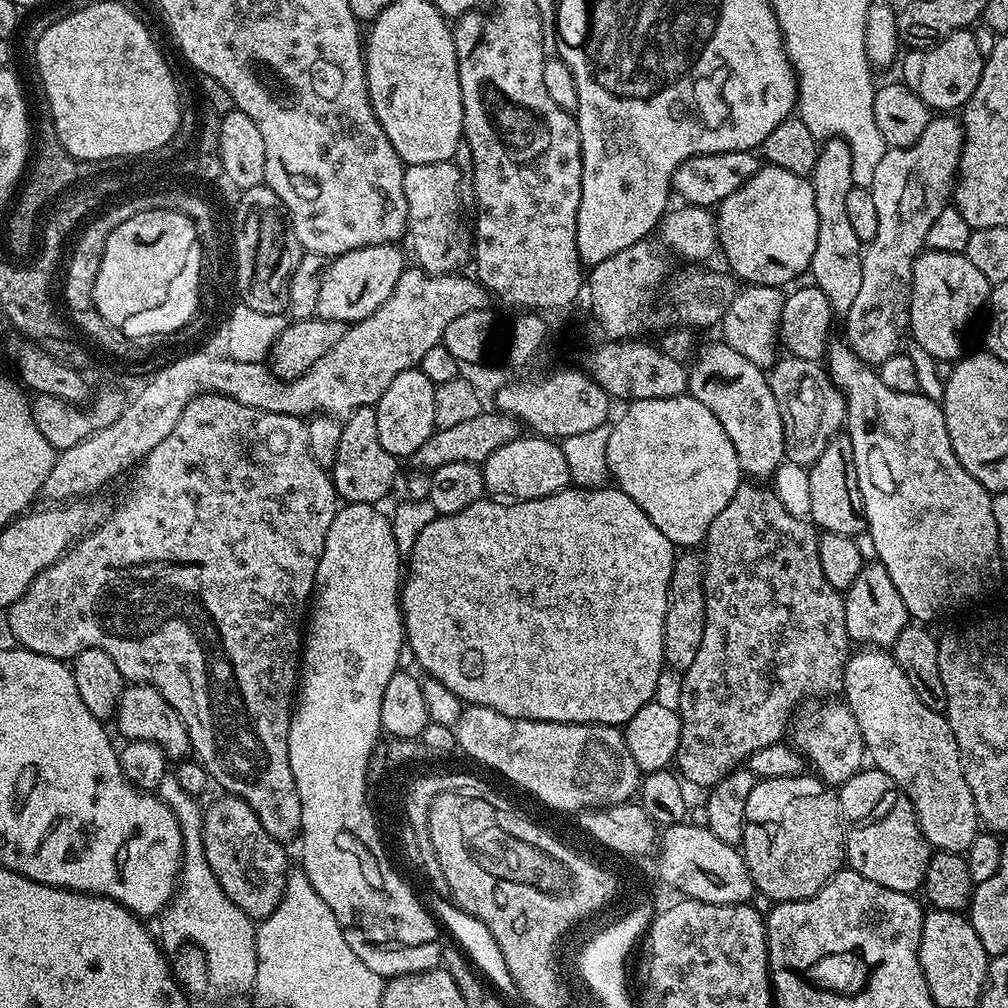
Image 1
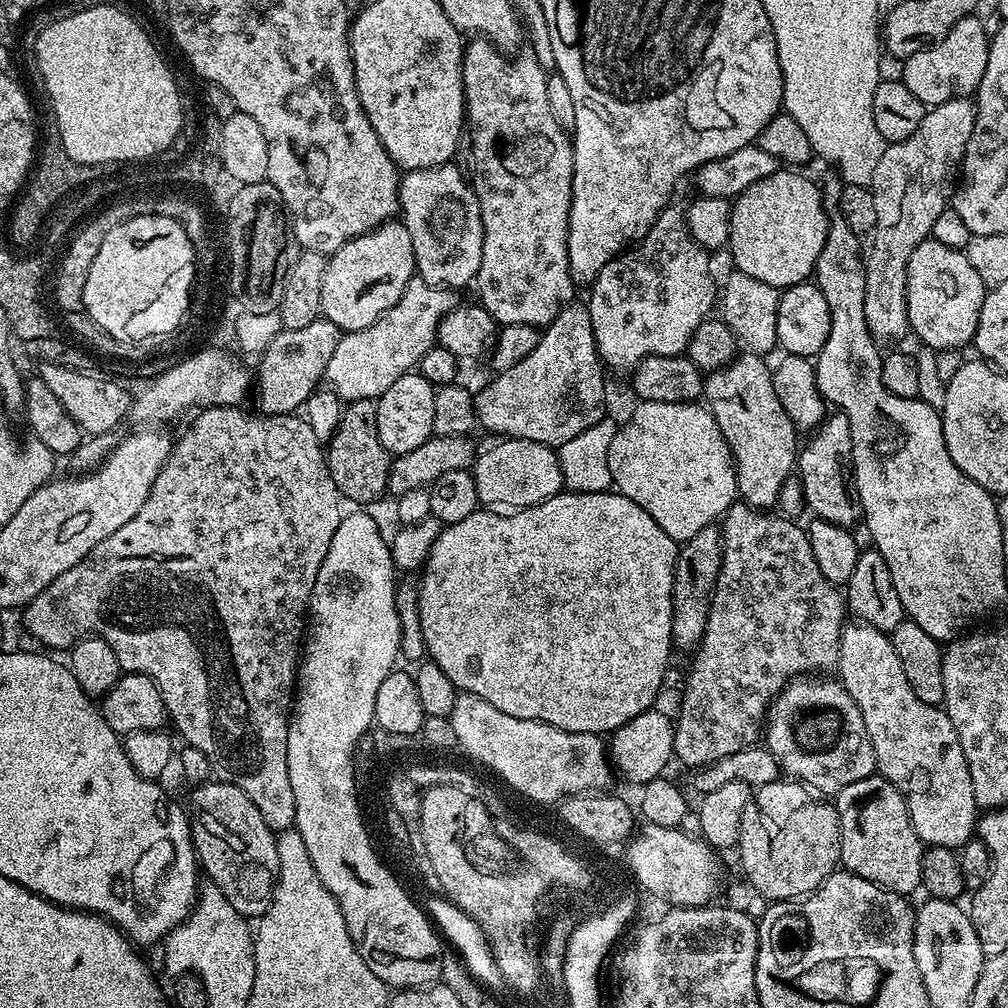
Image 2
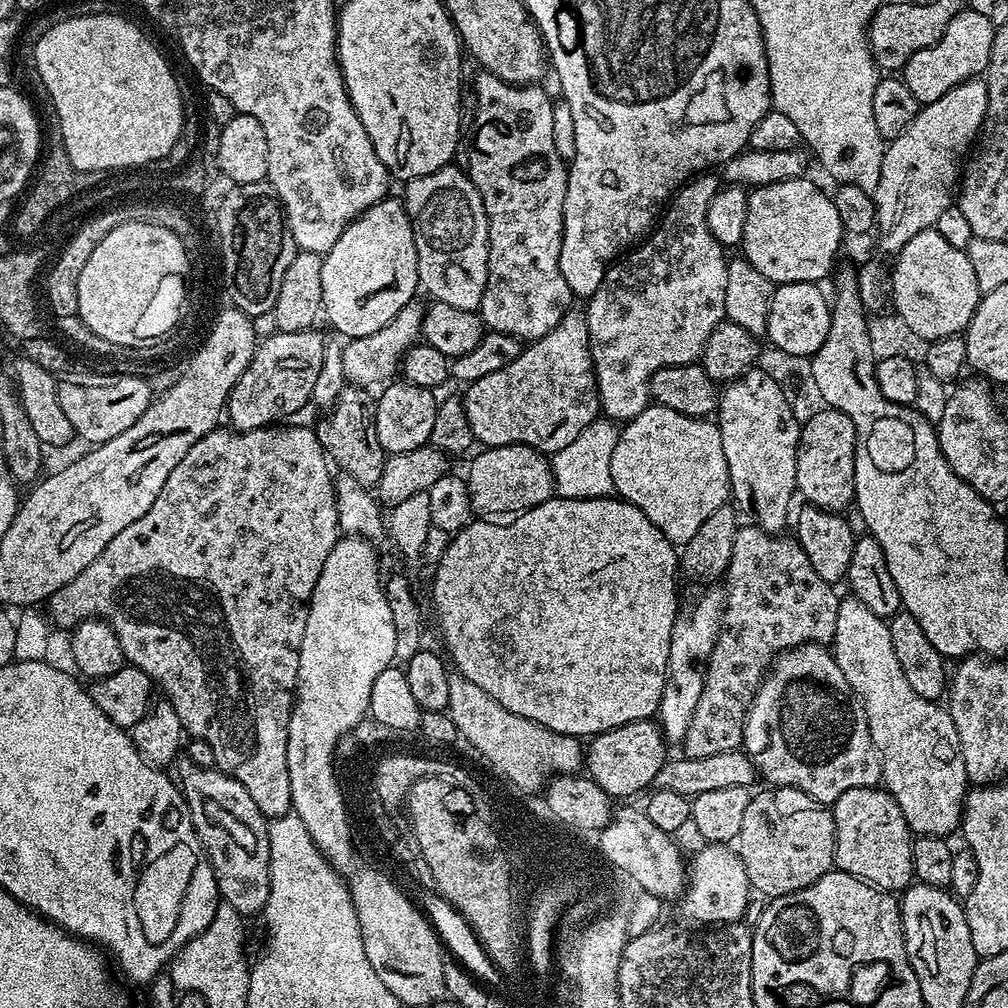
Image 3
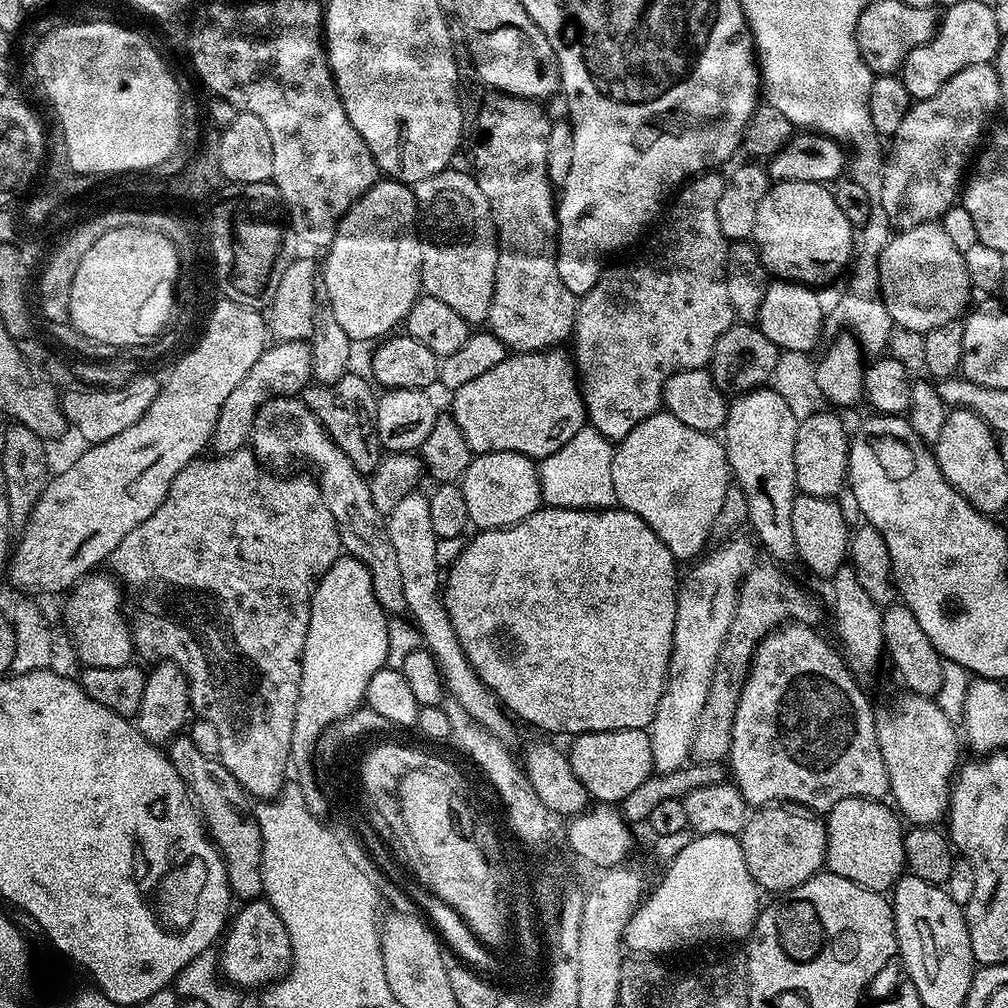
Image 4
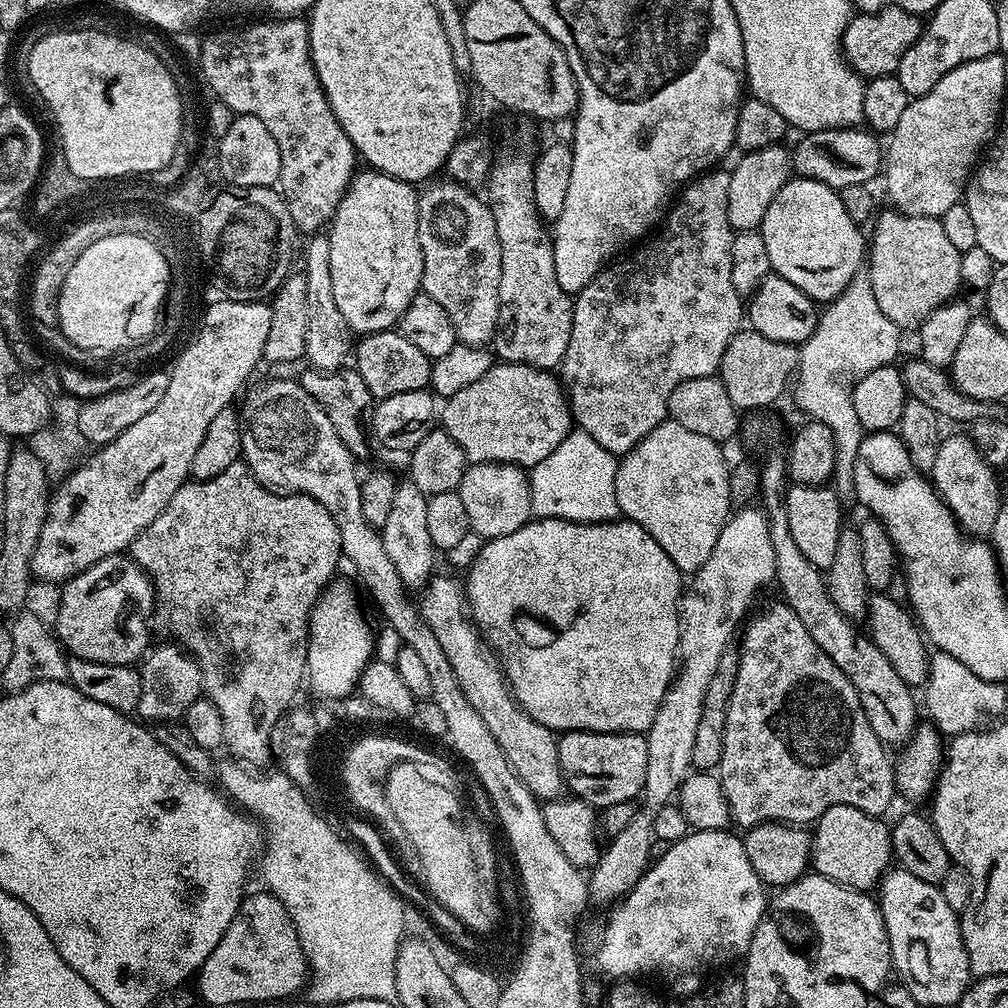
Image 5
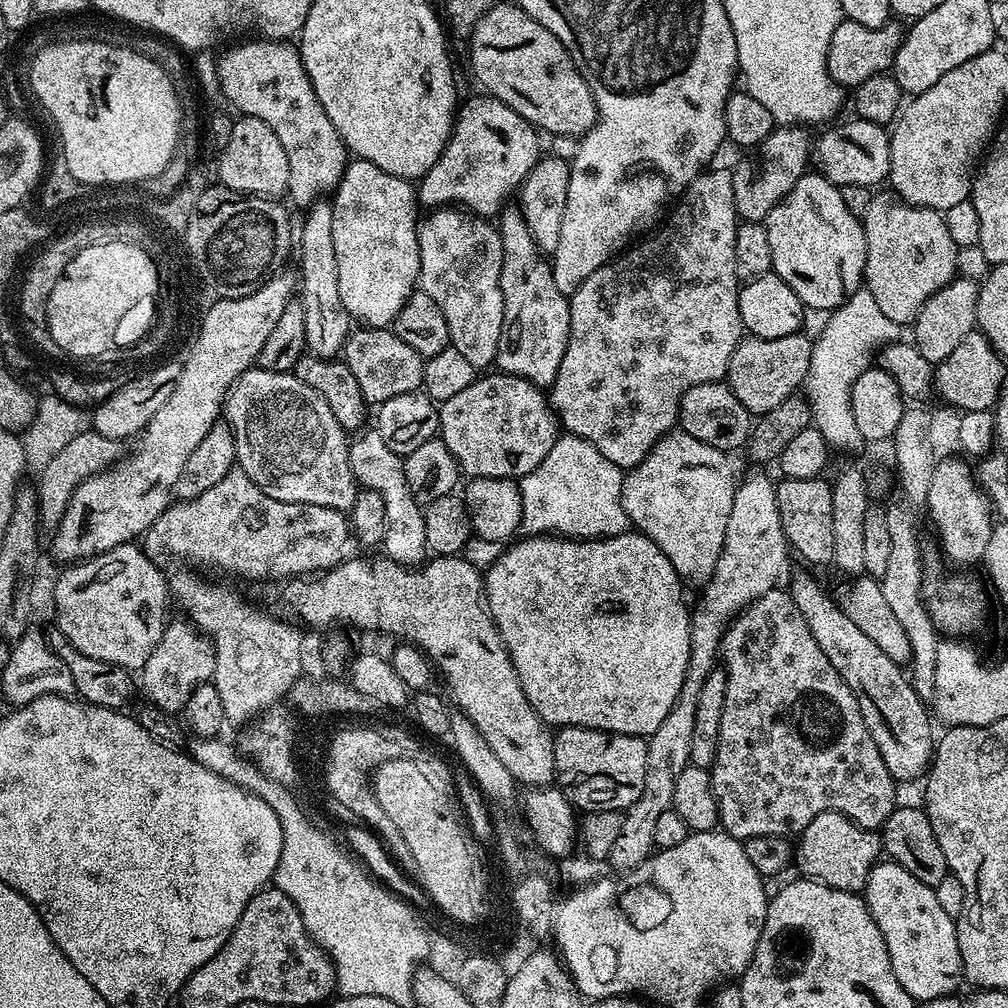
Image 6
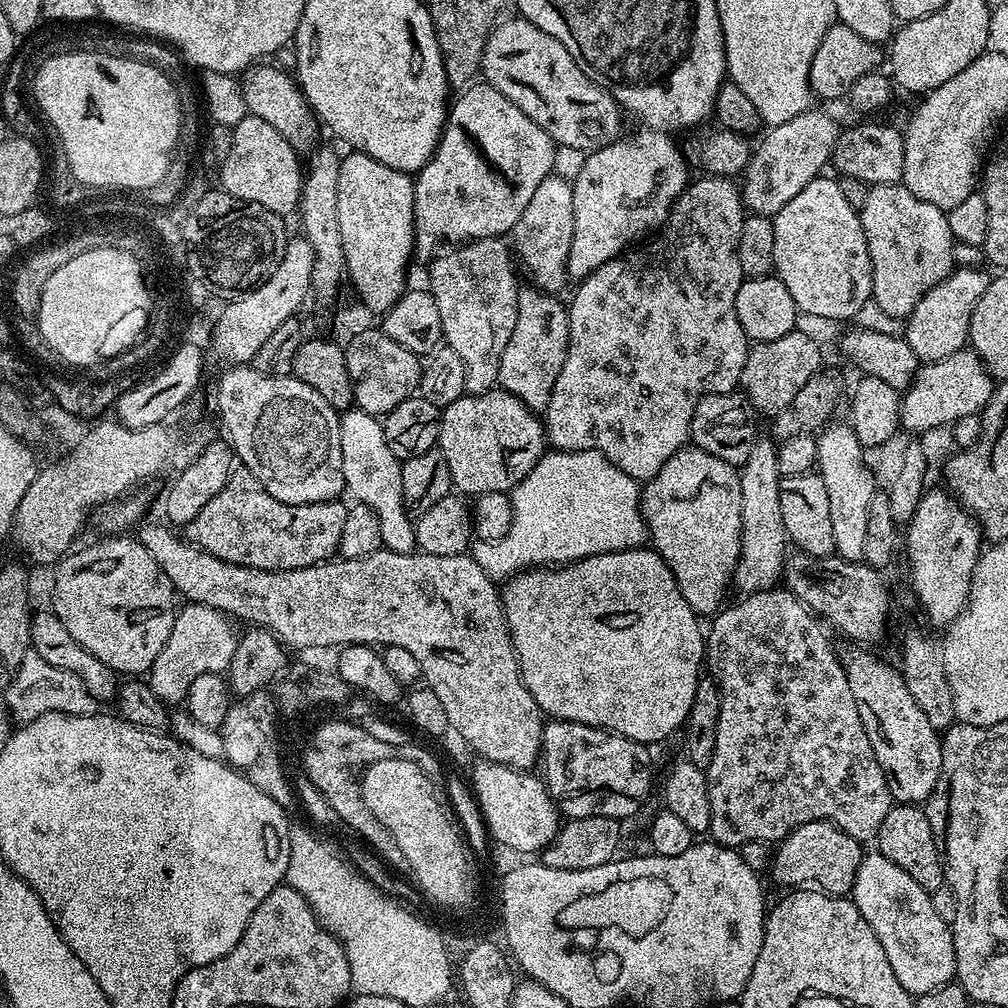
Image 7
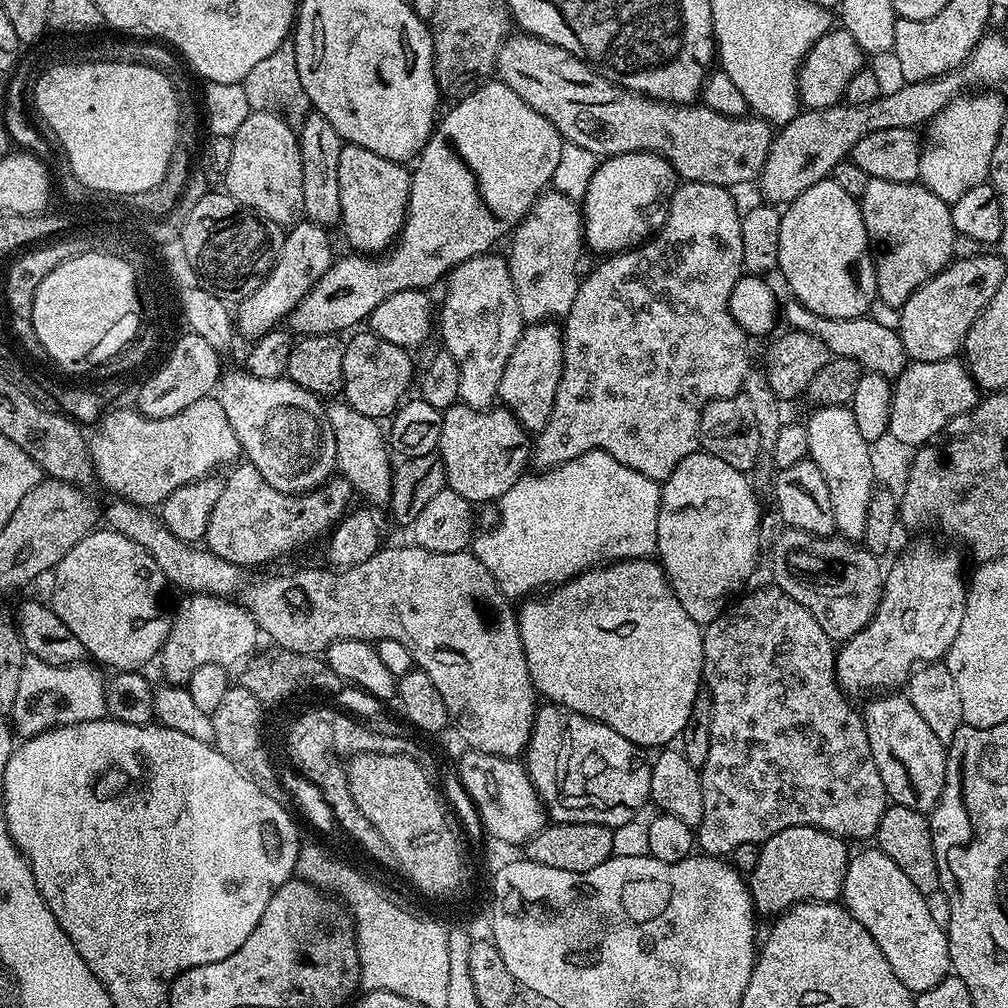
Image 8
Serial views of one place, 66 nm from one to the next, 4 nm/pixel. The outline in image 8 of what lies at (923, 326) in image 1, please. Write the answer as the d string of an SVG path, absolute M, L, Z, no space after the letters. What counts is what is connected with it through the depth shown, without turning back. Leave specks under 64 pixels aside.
M869 179L866 194L858 197L860 213L868 239L880 247L874 256L876 295L885 309L898 310L930 278L934 278L953 259L952 247L957 234L952 209L942 198L919 182L903 184Z

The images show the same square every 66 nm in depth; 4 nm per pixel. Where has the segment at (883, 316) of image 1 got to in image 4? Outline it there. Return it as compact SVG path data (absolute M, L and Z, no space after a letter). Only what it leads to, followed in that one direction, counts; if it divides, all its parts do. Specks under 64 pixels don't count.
M992 64L958 70L934 98L913 103L906 118L902 118L902 126L898 126L895 136L891 137L892 153L887 153L884 162L878 208L884 211L883 219L893 229L939 221L946 210L957 203L970 157L981 143L980 135L988 124L988 115L995 113L999 106L998 74Z

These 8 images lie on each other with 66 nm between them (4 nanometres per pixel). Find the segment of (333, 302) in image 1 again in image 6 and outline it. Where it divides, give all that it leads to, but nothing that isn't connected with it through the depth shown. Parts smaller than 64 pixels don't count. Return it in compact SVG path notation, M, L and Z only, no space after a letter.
M356 158L344 169L344 176L341 178L339 186L334 190L330 203L334 214L334 254L338 254L338 294L342 294L342 306L346 306L348 315L357 325L365 328L388 328L396 319L398 310L402 310L402 306L411 298L413 292L417 291L420 279L420 243L418 242L418 215L416 216L416 208L418 209L417 189L407 180L398 178L394 174L386 174L386 170L374 166L374 162Z

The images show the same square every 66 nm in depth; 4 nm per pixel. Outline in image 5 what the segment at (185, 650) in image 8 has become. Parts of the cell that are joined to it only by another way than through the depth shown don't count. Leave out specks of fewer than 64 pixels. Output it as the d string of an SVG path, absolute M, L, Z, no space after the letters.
M170 642L156 650L154 648L143 659L139 674L142 694L139 696L139 706L136 712L148 724L179 721L185 711L201 697L203 691L199 661L179 645Z

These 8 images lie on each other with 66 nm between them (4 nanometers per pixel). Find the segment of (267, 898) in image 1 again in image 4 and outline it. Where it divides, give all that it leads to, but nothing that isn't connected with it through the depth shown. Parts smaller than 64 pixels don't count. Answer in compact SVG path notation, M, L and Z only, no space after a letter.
M179 734L173 737L166 748L168 760L178 770L184 785L192 794L192 799L200 813L201 821L220 857L224 859L228 885L233 895L247 902L257 899L263 893L262 870L262 838L255 819L244 812L239 812L235 804L246 800L246 793L240 783L226 770L219 758L201 754L194 747L191 735Z

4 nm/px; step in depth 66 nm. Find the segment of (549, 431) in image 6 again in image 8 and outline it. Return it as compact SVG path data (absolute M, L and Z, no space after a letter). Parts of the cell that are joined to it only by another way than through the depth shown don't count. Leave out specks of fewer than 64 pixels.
M457 402L443 409L443 413L438 455L444 463L447 487L476 506L499 501L500 496L525 475L524 467L529 467L530 433L503 406L477 410Z

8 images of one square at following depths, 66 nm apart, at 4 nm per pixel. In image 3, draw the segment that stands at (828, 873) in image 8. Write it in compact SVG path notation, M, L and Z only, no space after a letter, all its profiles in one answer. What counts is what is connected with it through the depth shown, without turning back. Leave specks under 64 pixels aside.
M883 786L874 788L855 788L846 790L842 798L831 805L834 826L836 827L836 863L835 867L841 872L849 872L854 878L873 884L884 892L893 894L903 893L904 889L913 883L912 871L912 842L914 833L909 828L902 810L896 799Z

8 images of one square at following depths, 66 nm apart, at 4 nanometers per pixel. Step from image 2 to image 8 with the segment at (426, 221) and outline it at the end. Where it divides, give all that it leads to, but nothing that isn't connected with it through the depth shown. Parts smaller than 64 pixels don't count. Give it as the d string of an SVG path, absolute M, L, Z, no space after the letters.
M485 254L475 256L453 268L446 277L448 289L444 292L444 305L438 308L438 332L444 339L443 351L448 352L458 362L460 377L458 390L459 403L477 410L493 407L497 399L496 391L502 382L502 370L506 370L506 362L510 362L510 354L514 354L514 346L518 346L518 338L523 334L526 322L518 306L518 294L514 282L510 278L508 261L503 255Z

